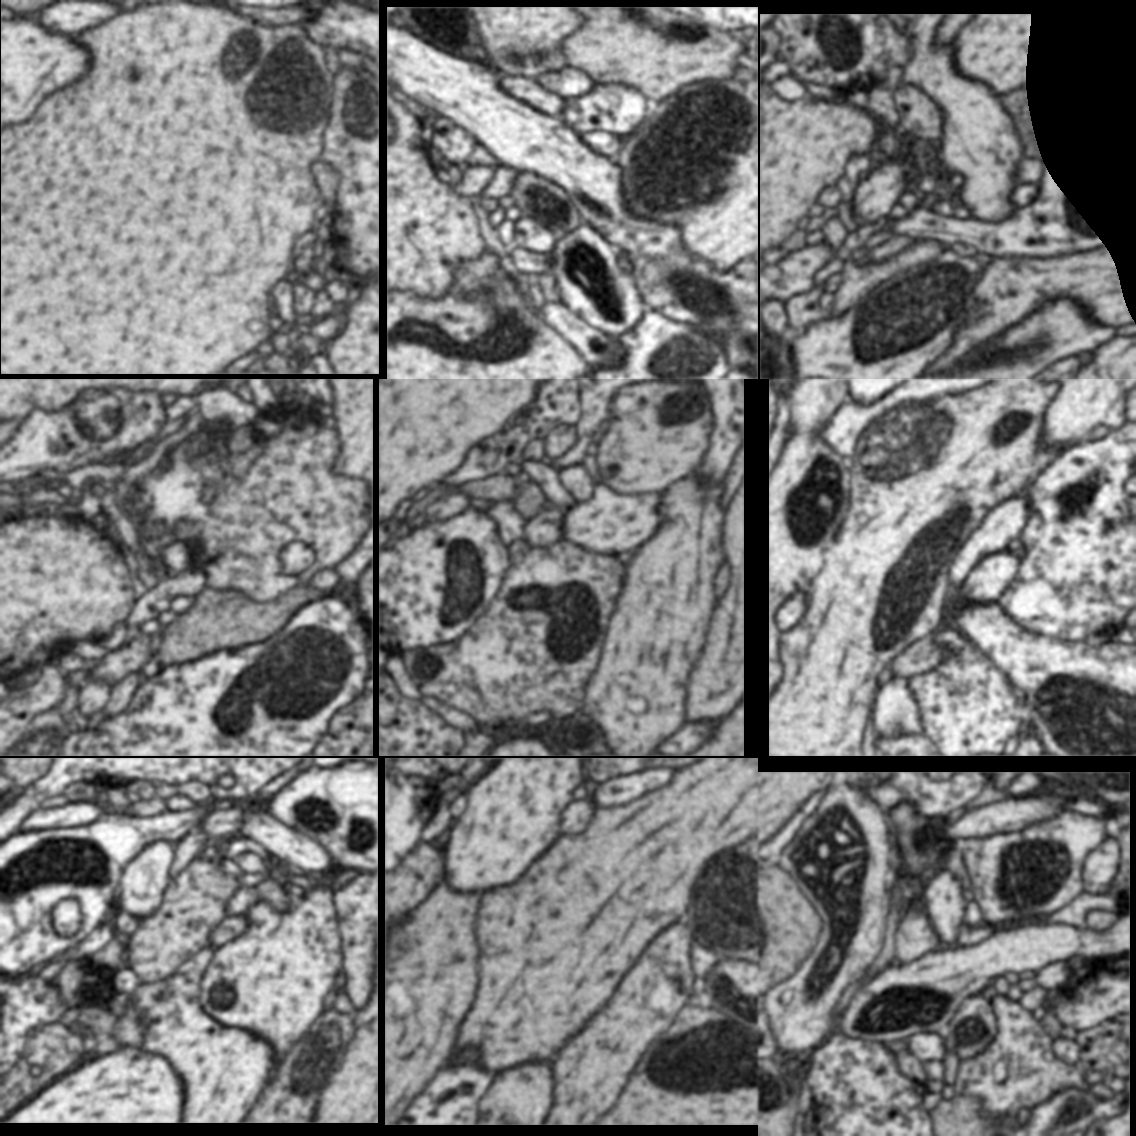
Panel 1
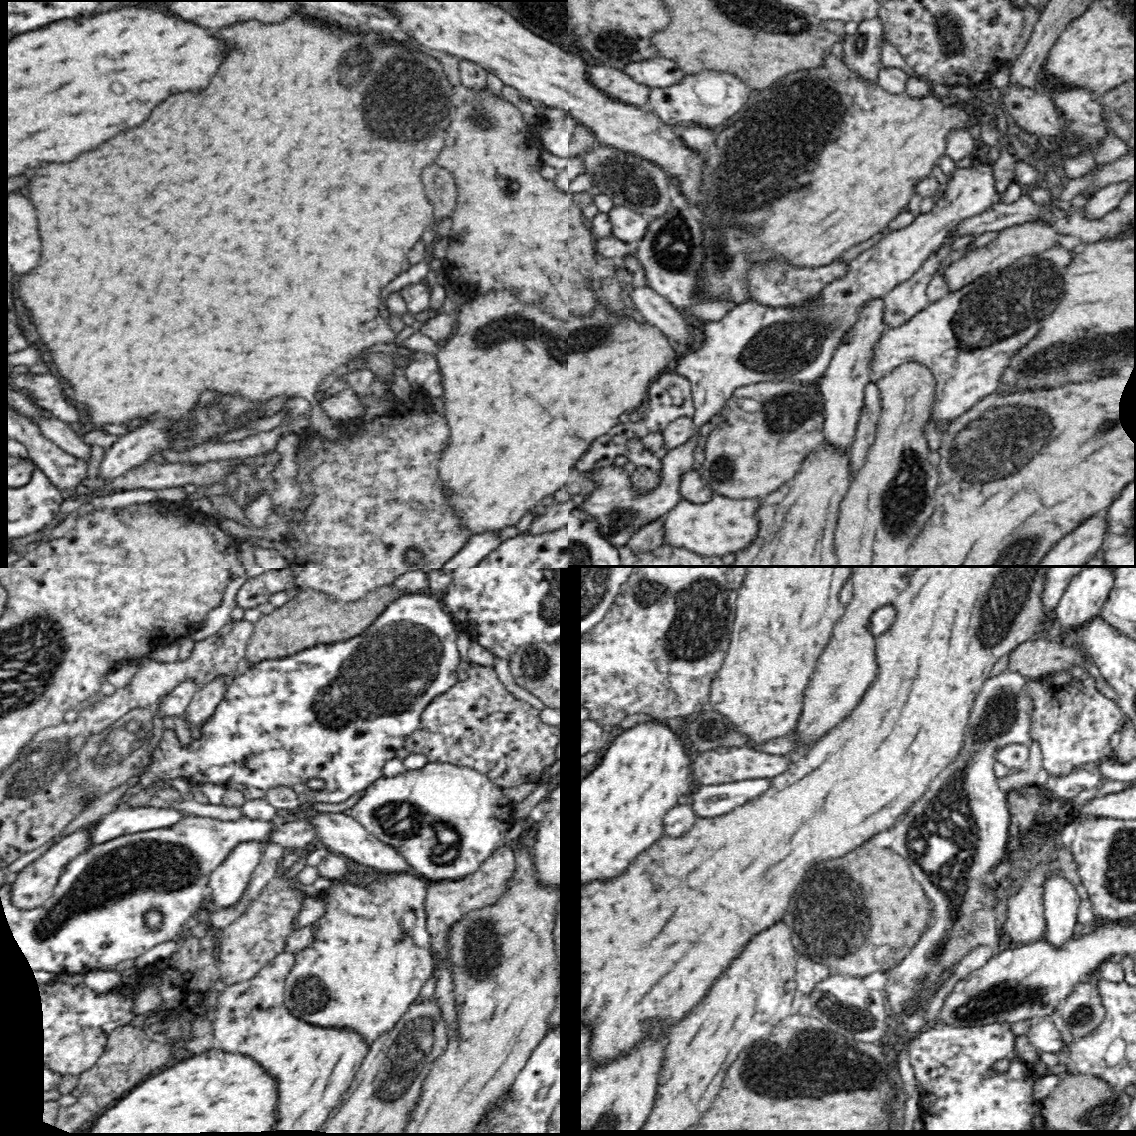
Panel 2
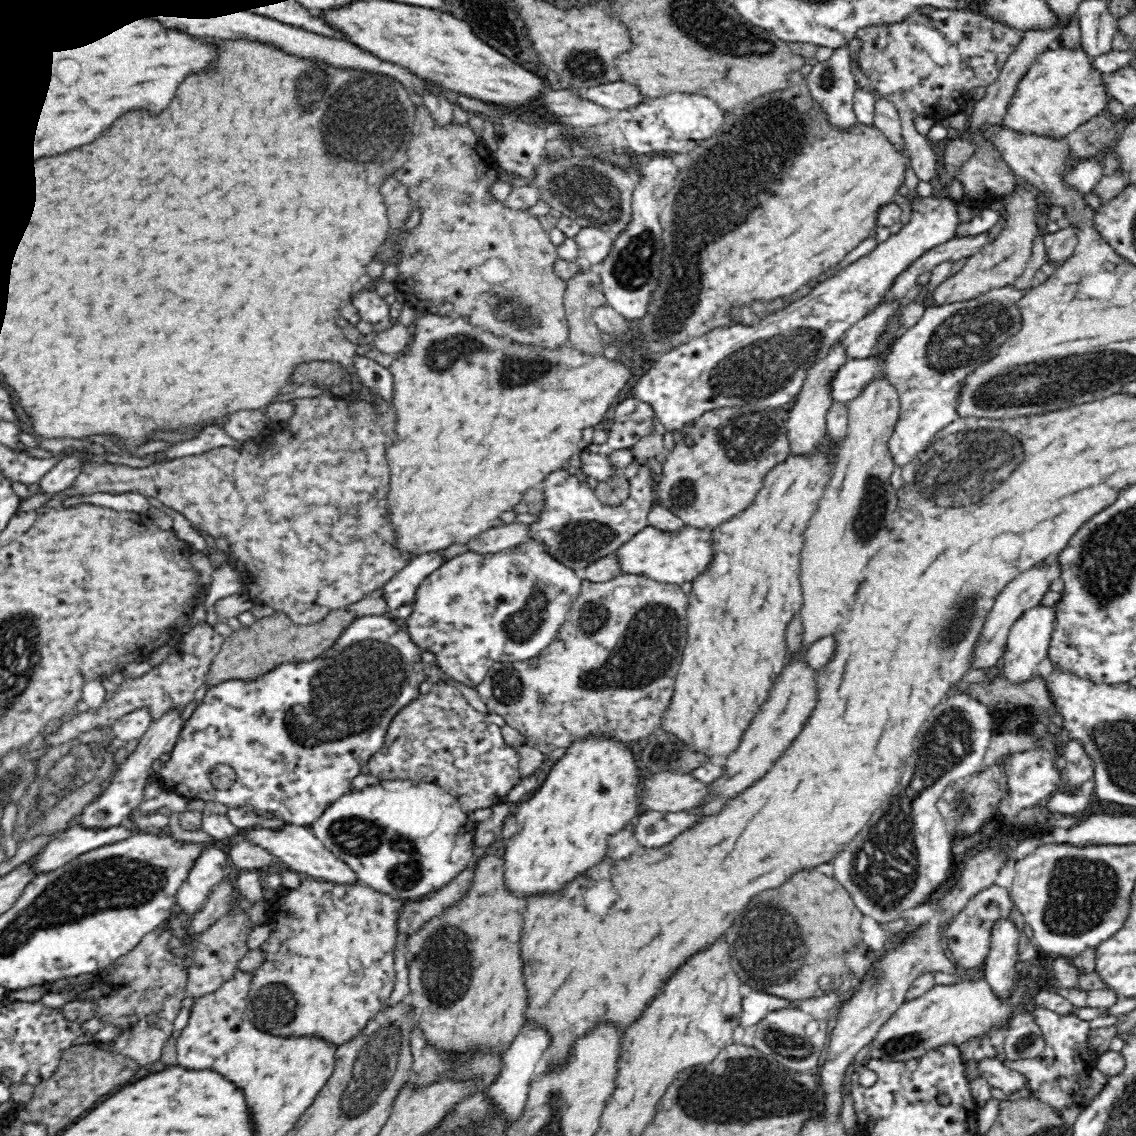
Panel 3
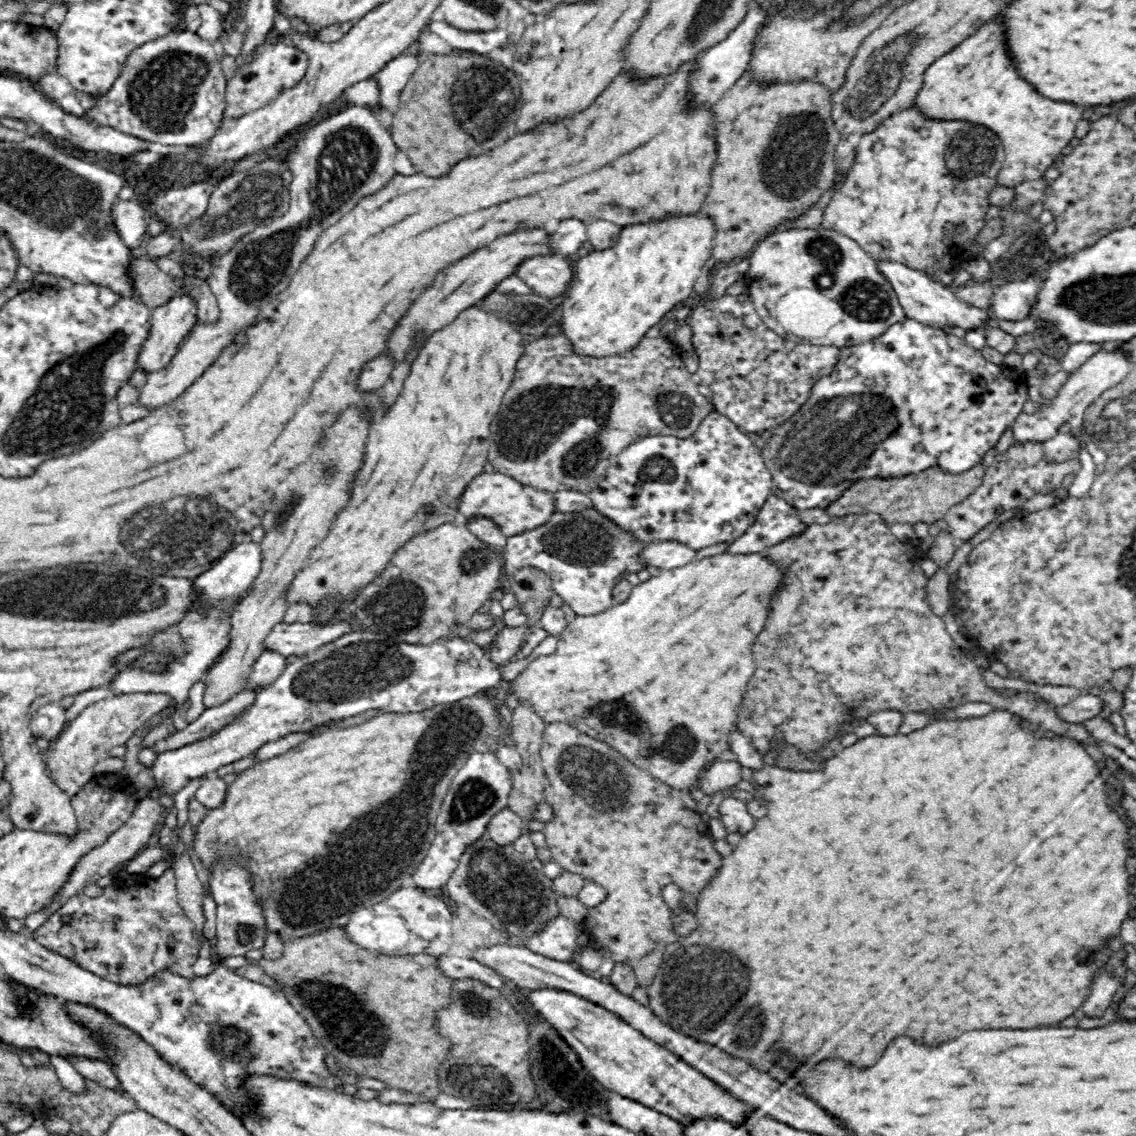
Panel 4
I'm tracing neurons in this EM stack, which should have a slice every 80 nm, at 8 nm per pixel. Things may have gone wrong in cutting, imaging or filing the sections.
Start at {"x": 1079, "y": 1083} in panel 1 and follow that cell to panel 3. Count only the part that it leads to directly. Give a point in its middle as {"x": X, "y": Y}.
{"x": 1067, "y": 1074}

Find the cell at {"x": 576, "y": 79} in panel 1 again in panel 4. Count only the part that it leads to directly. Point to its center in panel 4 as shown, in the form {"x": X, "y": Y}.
{"x": 454, "y": 967}

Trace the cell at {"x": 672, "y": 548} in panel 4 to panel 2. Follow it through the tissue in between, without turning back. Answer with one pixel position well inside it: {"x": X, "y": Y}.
{"x": 558, "y": 516}

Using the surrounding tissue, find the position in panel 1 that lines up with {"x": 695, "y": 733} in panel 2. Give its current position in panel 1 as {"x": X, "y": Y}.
{"x": 573, "y": 738}

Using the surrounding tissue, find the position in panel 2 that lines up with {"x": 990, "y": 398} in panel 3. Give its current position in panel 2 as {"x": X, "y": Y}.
{"x": 1024, "y": 371}

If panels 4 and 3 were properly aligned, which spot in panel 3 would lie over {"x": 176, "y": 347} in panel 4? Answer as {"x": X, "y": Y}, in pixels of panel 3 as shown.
{"x": 1013, "y": 644}

